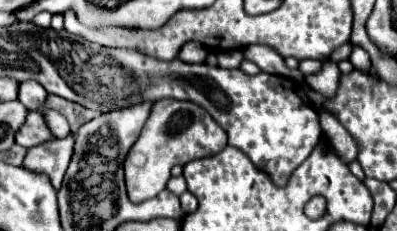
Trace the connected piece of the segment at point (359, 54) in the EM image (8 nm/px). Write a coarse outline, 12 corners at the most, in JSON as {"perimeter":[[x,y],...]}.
{"perimeter":[[352,45],[348,61],[356,69],[370,69],[370,59],[366,51]]}

